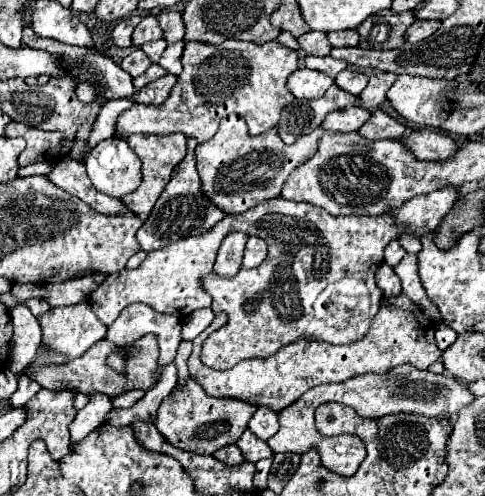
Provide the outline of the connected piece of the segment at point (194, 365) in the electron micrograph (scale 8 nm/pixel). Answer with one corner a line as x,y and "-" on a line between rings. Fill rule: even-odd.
404,293
396,297
384,297
380,311
372,319
368,333
350,345
332,345
314,339
310,341
298,339
292,341
290,345
284,345
282,349
278,349
278,353
270,357
260,357
260,359
254,357
254,359
240,361
232,369
214,371
200,361
200,349
204,339
216,329
220,329
226,321
228,321
226,313
218,313
214,321
192,341
194,349
188,359
190,377
194,377
200,383
200,387
212,397
234,397
240,401
254,403
258,407
260,405
270,407
276,413
292,405
300,395
304,395
308,389
316,385
340,383
364,373
388,373
390,369
404,363
416,369
428,369
442,355
434,339
434,329
436,329
434,321
430,321
430,317
426,317
418,309
418,305
414,305

